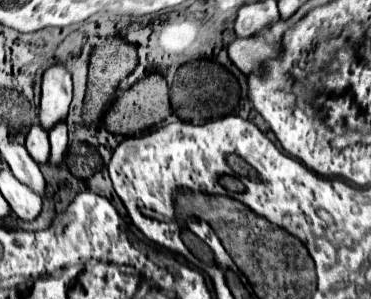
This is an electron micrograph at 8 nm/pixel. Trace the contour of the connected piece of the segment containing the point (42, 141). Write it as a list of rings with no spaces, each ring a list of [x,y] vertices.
[[[35,123],[27,135],[25,149],[37,163],[47,163],[49,161],[49,137],[47,131],[41,129],[39,123]]]

